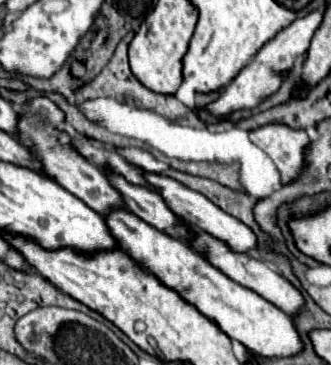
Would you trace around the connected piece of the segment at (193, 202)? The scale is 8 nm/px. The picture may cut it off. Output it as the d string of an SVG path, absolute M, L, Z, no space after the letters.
M146 174L146 180L150 180L150 184L154 184L154 188L160 190L162 198L166 200L166 204L170 204L170 210L178 216L182 216L186 222L194 224L194 228L198 228L200 232L208 232L210 236L214 236L216 240L222 240L228 244L228 248L232 252L238 252L238 254L248 254L250 250L254 250L258 246L258 238L256 234L244 224L240 222L238 218L226 214L224 210L220 210L214 202L210 202L204 194L164 176L164 174Z

